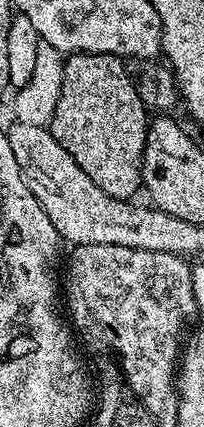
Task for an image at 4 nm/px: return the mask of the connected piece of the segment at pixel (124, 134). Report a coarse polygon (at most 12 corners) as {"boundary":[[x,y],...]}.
{"boundary":[[65,56],[49,126],[114,199],[142,187],[148,110],[119,56]]}

